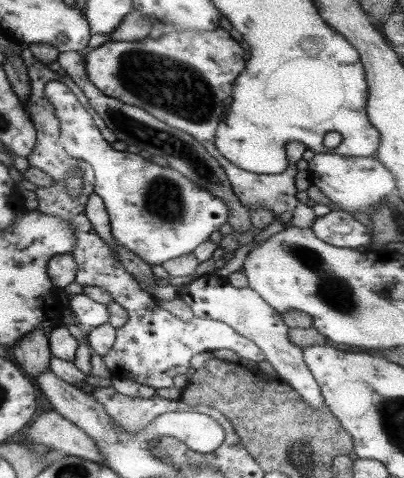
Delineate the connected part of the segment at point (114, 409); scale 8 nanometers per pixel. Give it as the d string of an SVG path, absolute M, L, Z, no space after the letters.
M95 387L91 397L101 406L107 417L126 434L135 434L165 412L190 412L195 408L180 400L166 400L154 394L149 398L130 397L116 393L110 387Z

